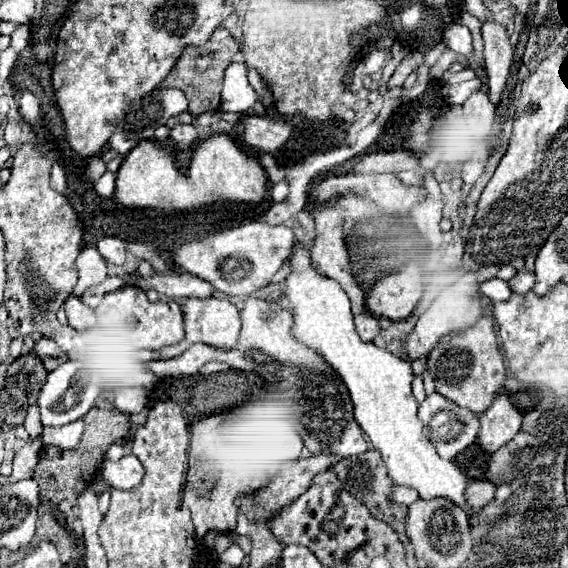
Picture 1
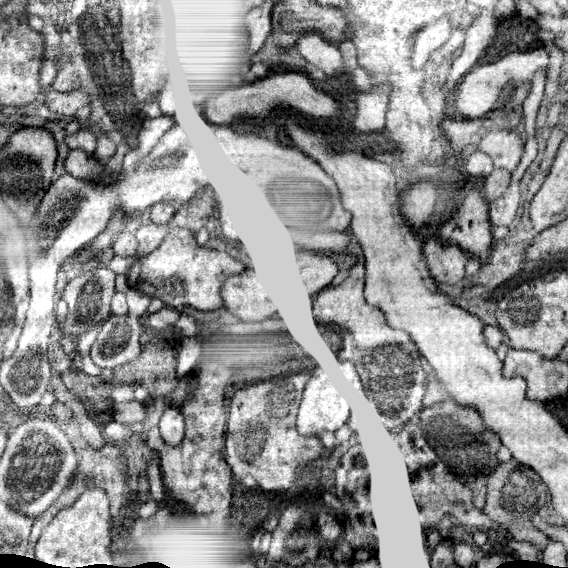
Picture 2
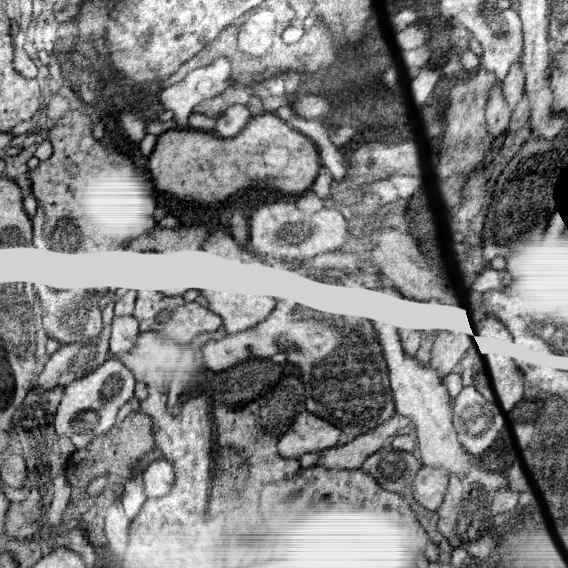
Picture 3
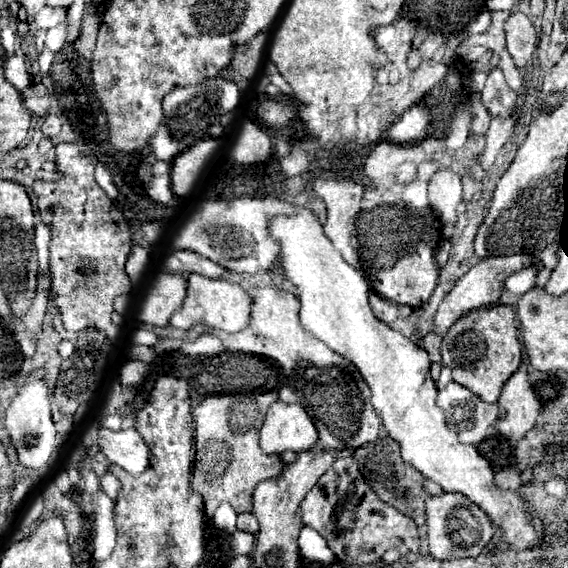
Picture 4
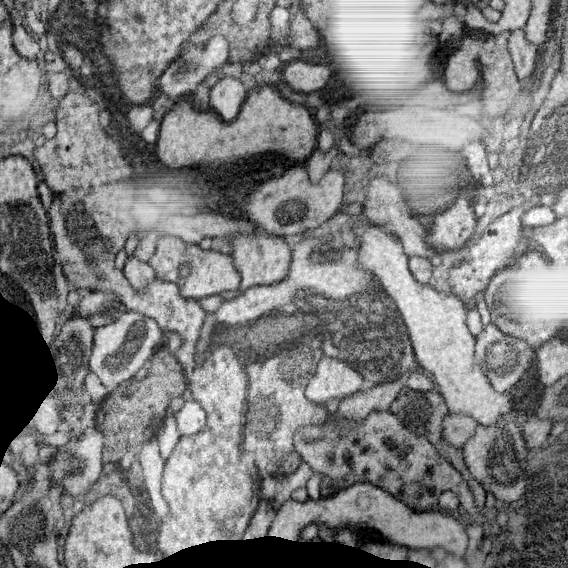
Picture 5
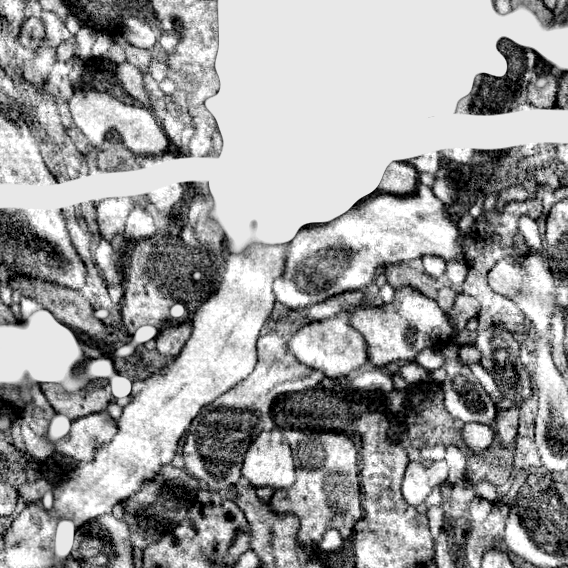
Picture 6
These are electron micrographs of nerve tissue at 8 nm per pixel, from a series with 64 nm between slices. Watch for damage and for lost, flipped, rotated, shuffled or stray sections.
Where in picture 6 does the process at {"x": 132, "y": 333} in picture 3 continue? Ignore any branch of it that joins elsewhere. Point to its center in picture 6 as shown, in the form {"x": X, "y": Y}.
{"x": 465, "y": 307}

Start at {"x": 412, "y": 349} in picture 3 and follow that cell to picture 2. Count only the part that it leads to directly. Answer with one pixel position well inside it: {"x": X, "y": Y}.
{"x": 447, "y": 263}

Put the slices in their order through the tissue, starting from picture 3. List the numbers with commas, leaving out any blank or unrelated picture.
3, 5, 1, 4, 6, 2

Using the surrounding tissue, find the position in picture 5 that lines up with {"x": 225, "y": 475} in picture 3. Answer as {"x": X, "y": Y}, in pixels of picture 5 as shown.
{"x": 254, "y": 411}

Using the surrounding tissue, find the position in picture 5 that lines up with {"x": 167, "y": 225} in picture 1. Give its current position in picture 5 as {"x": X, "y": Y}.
{"x": 216, "y": 172}

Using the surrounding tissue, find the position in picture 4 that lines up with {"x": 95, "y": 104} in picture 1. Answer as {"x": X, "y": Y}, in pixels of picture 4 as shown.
{"x": 140, "y": 98}

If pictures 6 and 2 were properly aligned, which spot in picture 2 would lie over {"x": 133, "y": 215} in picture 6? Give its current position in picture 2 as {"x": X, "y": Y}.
{"x": 485, "y": 153}

